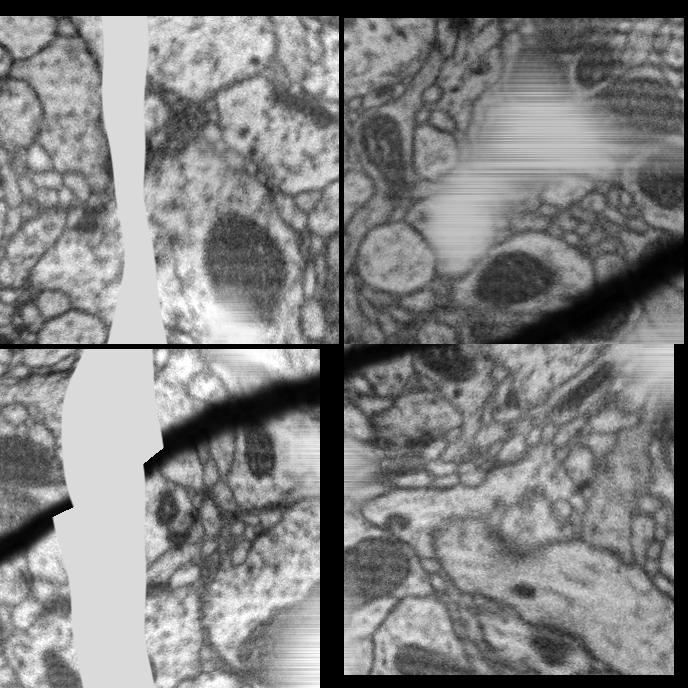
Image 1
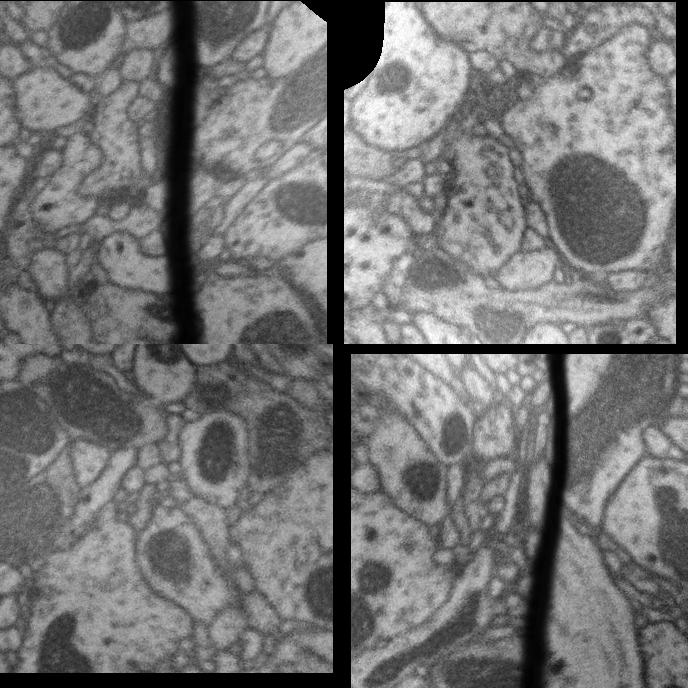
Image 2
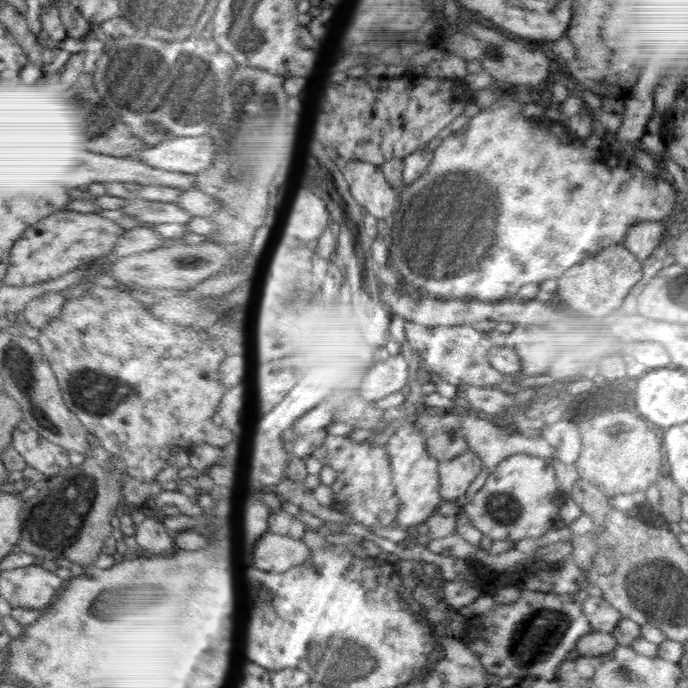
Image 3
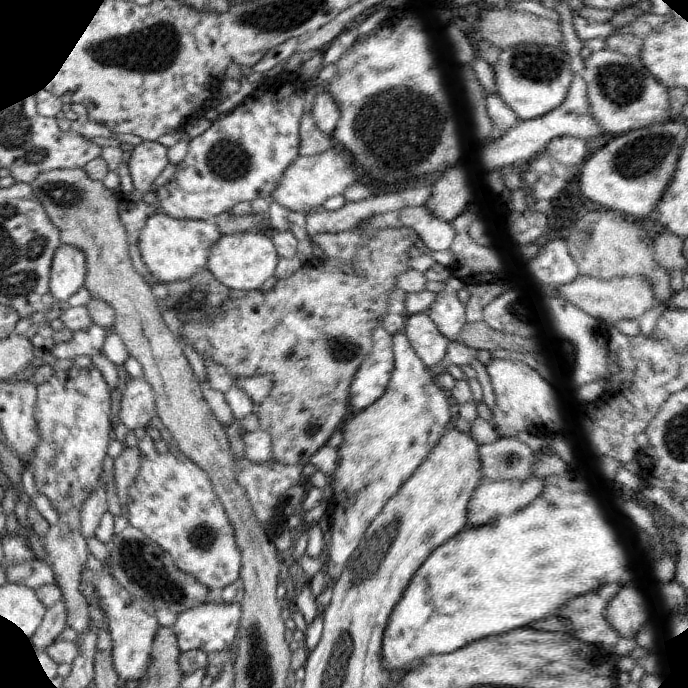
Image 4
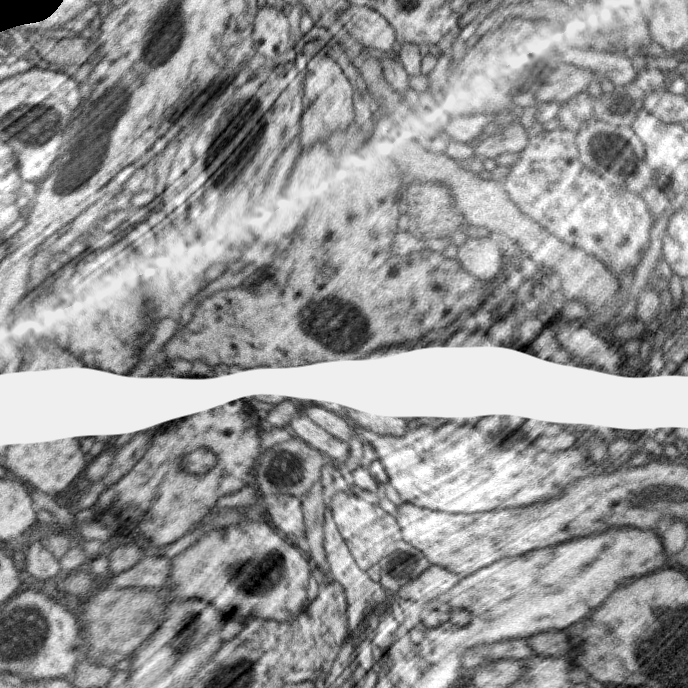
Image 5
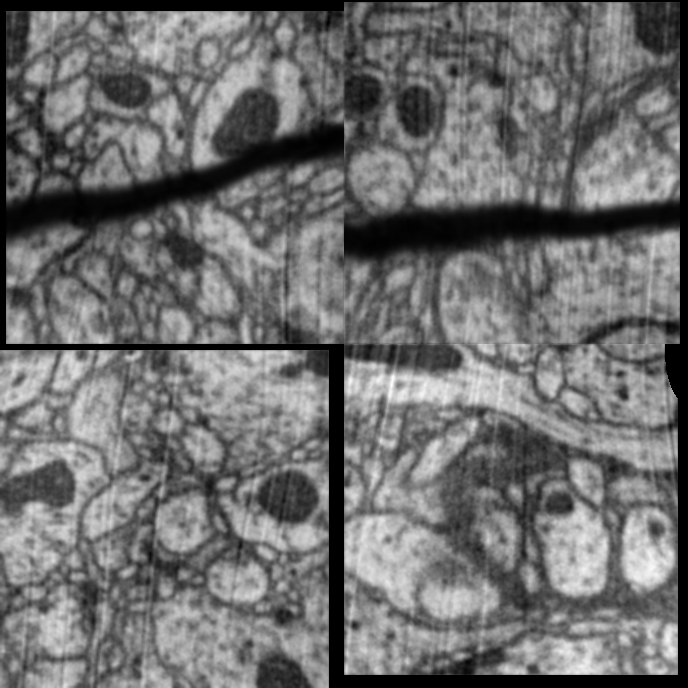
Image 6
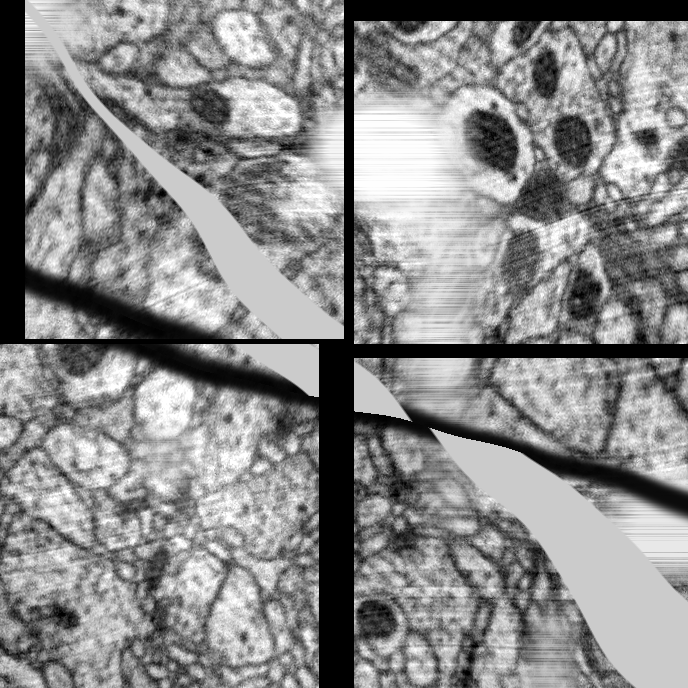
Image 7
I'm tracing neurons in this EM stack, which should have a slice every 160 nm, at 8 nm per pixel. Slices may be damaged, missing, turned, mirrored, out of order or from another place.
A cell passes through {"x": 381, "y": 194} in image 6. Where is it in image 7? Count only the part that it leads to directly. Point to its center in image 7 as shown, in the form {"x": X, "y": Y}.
{"x": 421, "y": 669}

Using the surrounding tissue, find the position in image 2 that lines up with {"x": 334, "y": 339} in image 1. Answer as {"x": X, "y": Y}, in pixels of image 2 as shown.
{"x": 616, "y": 313}

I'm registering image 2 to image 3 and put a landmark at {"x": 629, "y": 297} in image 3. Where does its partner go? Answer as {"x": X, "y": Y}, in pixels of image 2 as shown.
{"x": 70, "y": 78}

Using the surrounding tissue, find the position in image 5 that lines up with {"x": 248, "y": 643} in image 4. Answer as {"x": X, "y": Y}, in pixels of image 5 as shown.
{"x": 682, "y": 300}

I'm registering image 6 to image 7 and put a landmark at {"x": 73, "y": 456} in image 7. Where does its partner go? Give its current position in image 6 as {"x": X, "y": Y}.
{"x": 182, "y": 501}

